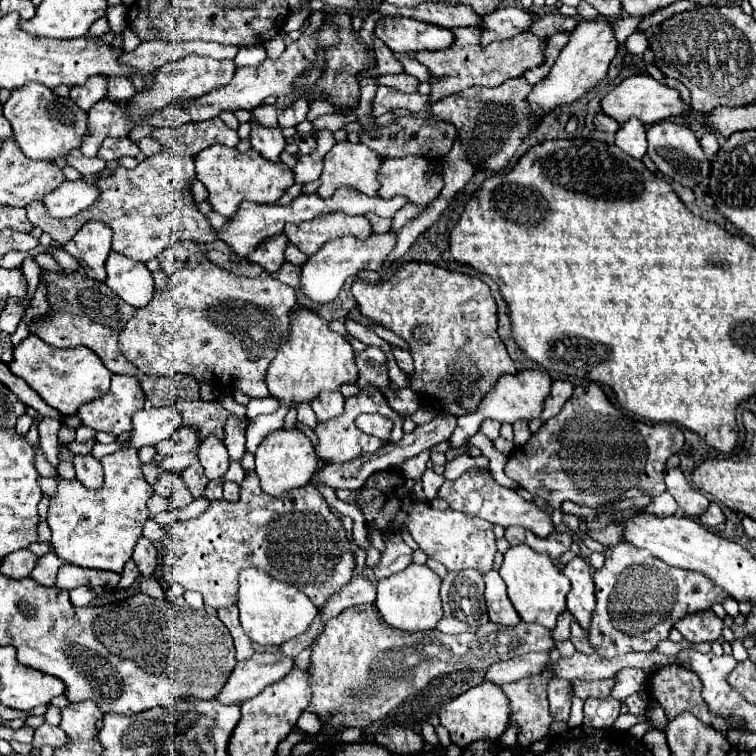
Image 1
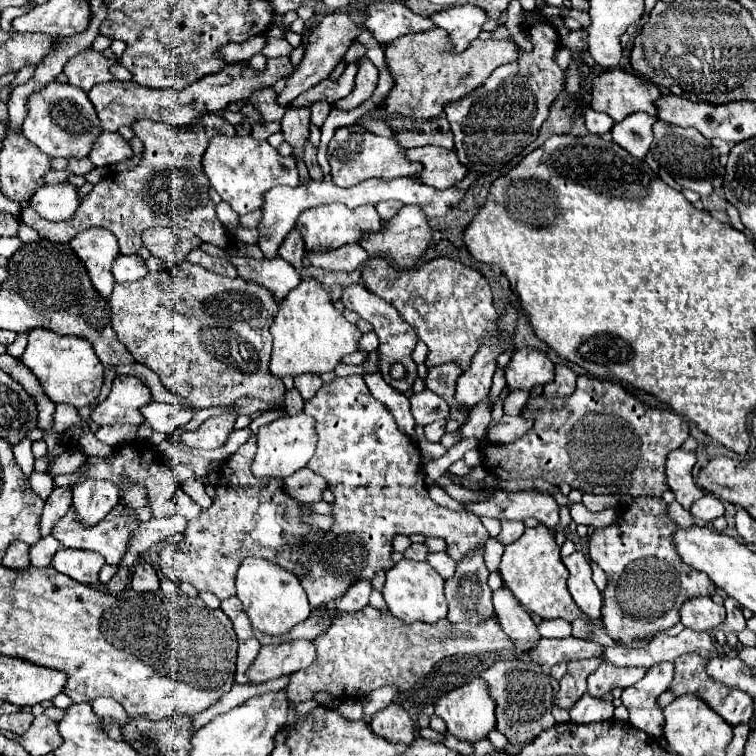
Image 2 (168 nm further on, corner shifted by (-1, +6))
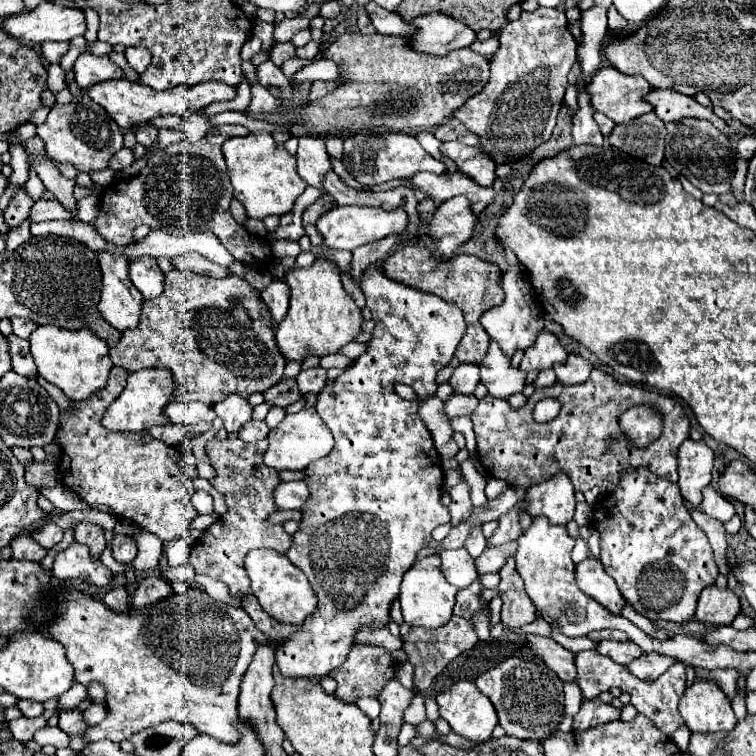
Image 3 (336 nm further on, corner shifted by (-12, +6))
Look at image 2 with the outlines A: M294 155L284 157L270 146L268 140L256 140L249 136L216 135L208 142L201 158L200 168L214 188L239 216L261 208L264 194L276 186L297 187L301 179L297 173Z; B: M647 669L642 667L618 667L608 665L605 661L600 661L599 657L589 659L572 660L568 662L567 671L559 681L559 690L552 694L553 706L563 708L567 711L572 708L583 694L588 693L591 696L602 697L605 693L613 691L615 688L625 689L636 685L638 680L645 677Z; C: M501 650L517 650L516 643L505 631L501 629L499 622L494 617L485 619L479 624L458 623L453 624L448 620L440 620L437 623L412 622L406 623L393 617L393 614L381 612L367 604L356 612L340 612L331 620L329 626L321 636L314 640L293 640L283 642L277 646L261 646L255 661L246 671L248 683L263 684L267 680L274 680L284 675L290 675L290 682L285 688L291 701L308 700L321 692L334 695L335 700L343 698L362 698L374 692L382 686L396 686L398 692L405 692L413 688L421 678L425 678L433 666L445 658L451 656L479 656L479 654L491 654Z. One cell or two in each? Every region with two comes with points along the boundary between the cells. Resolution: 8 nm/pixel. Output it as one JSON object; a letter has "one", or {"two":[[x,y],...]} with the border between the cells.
{"A":"one","B":{"two":[[601,661],[585,679],[586,692]]},"C":{"two":[[312,642],[315,651],[312,661],[308,666],[290,675]]}}

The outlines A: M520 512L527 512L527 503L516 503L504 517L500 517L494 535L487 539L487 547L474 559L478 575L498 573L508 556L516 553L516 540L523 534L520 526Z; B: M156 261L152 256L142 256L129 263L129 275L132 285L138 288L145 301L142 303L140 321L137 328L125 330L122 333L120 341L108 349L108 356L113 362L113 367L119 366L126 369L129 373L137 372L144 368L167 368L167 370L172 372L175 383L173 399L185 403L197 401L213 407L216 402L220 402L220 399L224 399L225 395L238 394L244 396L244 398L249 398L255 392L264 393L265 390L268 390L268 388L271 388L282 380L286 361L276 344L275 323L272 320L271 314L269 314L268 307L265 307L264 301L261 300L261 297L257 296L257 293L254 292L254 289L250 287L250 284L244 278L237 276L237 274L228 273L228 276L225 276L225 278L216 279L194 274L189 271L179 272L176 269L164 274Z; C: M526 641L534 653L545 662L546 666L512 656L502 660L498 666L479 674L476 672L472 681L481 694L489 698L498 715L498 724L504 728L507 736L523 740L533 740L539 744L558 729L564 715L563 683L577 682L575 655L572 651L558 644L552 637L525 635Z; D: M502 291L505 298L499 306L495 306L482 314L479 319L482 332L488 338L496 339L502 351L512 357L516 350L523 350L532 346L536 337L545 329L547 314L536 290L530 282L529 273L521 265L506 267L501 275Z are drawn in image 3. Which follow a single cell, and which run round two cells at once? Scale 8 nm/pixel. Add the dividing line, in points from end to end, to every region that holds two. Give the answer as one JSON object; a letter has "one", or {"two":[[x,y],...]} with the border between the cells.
{"A":{"two":[[514,541],[507,540],[498,545],[487,546]]},"B":{"two":[[165,274],[163,290],[155,297],[145,301]]},"C":{"two":[[545,666],[554,673],[563,682]]},"D":"one"}

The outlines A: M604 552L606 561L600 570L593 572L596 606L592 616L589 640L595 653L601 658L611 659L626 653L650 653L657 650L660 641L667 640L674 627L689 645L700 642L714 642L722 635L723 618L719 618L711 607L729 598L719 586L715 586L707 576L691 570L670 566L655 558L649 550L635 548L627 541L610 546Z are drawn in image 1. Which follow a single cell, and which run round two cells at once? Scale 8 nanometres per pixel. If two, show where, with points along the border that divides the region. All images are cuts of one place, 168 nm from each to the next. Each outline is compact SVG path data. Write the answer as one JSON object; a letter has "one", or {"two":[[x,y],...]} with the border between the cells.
{"A":{"two":[[710,609],[687,613],[672,626]]}}

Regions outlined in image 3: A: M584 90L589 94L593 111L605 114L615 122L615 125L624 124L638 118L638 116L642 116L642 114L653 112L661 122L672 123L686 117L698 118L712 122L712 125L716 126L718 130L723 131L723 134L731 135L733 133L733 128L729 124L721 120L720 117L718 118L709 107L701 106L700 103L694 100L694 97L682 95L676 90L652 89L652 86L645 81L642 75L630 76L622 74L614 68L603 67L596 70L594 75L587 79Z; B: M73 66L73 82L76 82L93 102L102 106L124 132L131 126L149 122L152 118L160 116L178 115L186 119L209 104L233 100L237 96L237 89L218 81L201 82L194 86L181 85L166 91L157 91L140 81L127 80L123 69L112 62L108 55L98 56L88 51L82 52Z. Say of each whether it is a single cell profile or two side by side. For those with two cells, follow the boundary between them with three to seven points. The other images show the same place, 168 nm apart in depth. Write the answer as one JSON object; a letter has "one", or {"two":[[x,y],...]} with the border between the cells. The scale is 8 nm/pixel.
{"A":{"two":[[653,89],[643,96],[653,111]]},"B":{"two":[[124,78],[106,79],[96,82],[84,90]]}}

